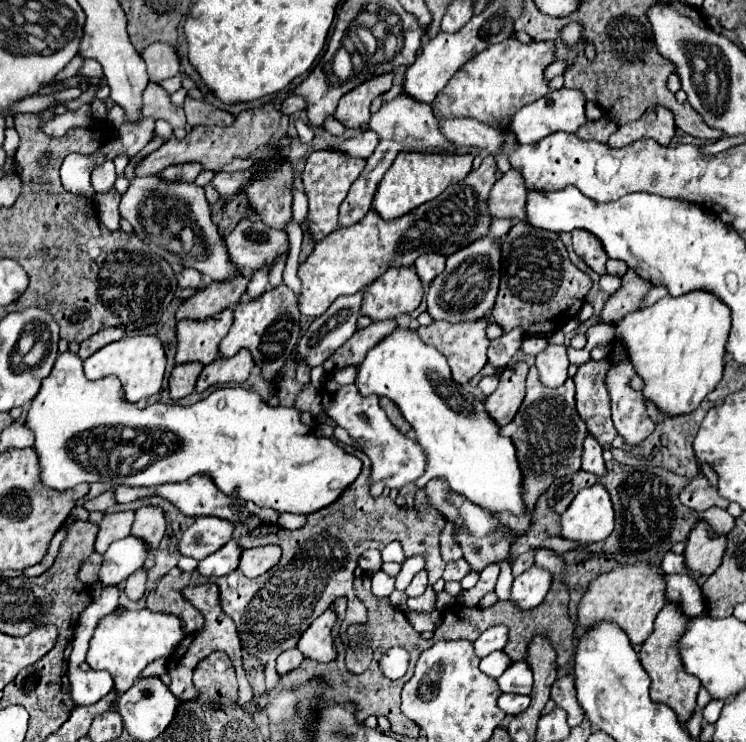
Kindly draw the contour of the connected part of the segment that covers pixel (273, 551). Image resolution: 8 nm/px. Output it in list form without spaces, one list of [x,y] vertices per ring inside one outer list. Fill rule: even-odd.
[[[258,546],[244,550],[240,556],[238,570],[248,578],[258,578],[268,572],[280,560],[280,546]]]

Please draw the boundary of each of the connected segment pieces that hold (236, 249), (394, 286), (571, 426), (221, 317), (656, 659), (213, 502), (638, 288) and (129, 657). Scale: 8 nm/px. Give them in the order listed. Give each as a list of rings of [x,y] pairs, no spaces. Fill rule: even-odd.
[[[240,220],[240,230],[226,236],[230,260],[244,270],[272,270],[278,256],[288,254],[288,240],[284,230],[264,226],[260,220]]]
[[[390,268],[384,276],[380,276],[378,280],[374,280],[364,288],[362,314],[372,320],[388,320],[388,318],[396,318],[398,314],[410,314],[420,306],[422,294],[424,294],[424,286],[416,276],[414,268]]]
[[[530,368],[526,380],[526,398],[516,412],[514,420],[500,428],[502,436],[508,436],[516,444],[520,468],[524,472],[524,506],[528,508],[526,516],[512,516],[492,512],[500,524],[508,528],[508,532],[516,532],[516,536],[524,536],[532,526],[532,512],[536,508],[542,492],[560,476],[568,476],[578,472],[582,448],[578,446],[578,412],[574,402],[574,382],[568,378],[560,388],[546,388],[538,380],[536,368]]]
[[[230,308],[206,322],[180,320],[176,326],[176,364],[200,362],[206,366],[214,362],[218,358],[218,344],[228,334],[232,320],[234,314]]]
[[[666,604],[660,610],[660,614],[656,616],[654,630],[646,638],[646,642],[642,644],[642,650],[640,650],[640,664],[652,678],[652,686],[650,686],[652,702],[662,702],[662,704],[670,706],[676,712],[680,724],[686,724],[690,720],[690,716],[694,714],[696,694],[700,690],[700,680],[696,680],[696,676],[690,676],[688,672],[684,672],[684,666],[678,656],[678,640],[688,622],[690,622],[690,618],[686,618],[680,612],[680,608],[676,608],[676,604]]]
[[[192,476],[192,478],[184,480],[184,484],[162,484],[162,486],[156,486],[156,488],[126,488],[126,486],[116,488],[116,500],[118,502],[134,502],[134,500],[148,498],[148,496],[166,498],[186,516],[216,516],[216,518],[224,518],[232,524],[240,524],[240,522],[248,520],[248,516],[250,516],[250,512],[246,510],[242,500],[238,500],[236,496],[224,496],[212,484],[212,480],[208,480],[208,476]]]
[[[628,270],[626,276],[622,278],[622,286],[618,288],[616,294],[606,302],[606,308],[603,308],[599,315],[603,323],[614,324],[620,318],[624,318],[630,312],[636,312],[644,294],[652,288],[646,280],[636,276],[634,270]]]
[[[148,608],[124,612],[124,614],[106,614],[98,620],[98,626],[90,638],[90,650],[86,662],[92,670],[106,670],[114,680],[114,692],[120,694],[132,686],[136,676],[156,658],[168,658],[180,640],[186,634],[182,632],[180,620],[172,614],[156,614]]]

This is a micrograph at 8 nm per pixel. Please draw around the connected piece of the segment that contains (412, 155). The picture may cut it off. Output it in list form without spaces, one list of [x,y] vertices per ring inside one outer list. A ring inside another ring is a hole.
[[[402,152],[396,156],[390,170],[384,174],[382,182],[378,184],[378,190],[372,200],[374,212],[380,214],[384,220],[400,218],[402,214],[412,212],[420,204],[434,200],[440,196],[448,186],[464,180],[472,168],[474,156],[470,154],[420,154],[420,152]]]

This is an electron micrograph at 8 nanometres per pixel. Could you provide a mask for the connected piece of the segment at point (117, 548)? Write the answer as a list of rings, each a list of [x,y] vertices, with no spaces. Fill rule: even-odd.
[[[128,536],[114,542],[102,556],[98,578],[104,586],[120,584],[126,576],[136,572],[148,558],[148,548],[142,540]]]

